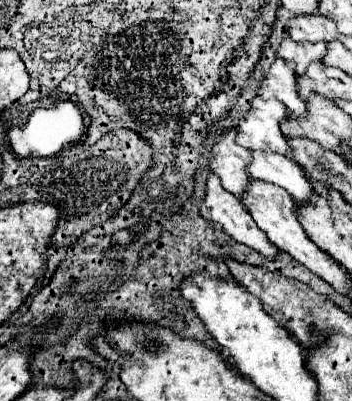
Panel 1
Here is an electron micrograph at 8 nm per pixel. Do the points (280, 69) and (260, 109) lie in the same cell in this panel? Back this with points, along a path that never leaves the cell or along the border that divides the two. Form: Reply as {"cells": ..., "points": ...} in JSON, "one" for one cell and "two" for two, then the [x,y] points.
{"cells":"two","points":[[258,94],[266,99],[279,99],[279,101],[281,101],[281,103],[283,103],[283,105],[287,107],[288,111]]}

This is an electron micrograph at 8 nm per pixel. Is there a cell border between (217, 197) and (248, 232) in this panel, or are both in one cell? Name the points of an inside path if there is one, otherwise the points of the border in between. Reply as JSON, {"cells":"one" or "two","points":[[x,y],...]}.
{"cells":"one","points":[[242,227],[246,233]]}

